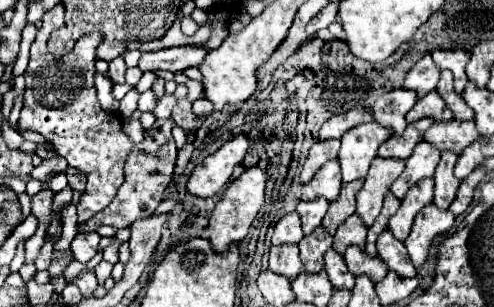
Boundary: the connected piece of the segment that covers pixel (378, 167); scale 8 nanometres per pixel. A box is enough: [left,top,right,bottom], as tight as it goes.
[356,156,406,226]

